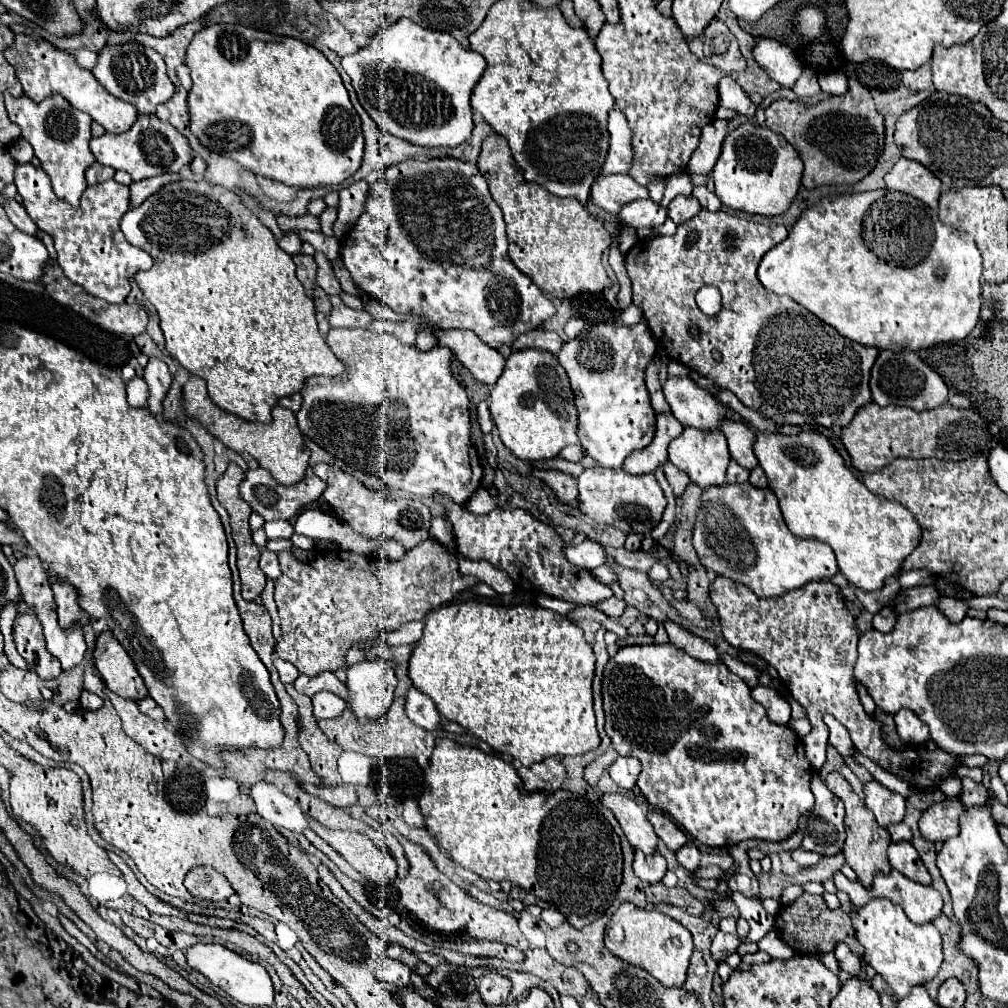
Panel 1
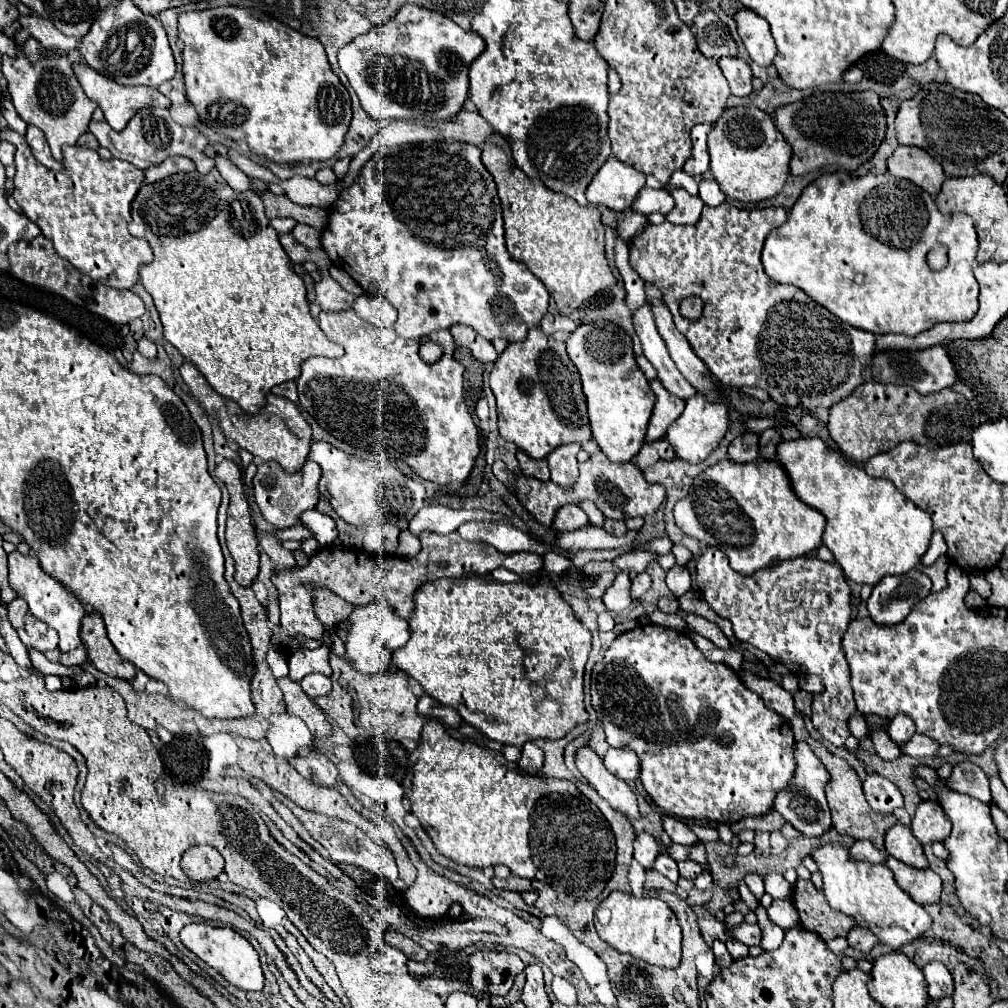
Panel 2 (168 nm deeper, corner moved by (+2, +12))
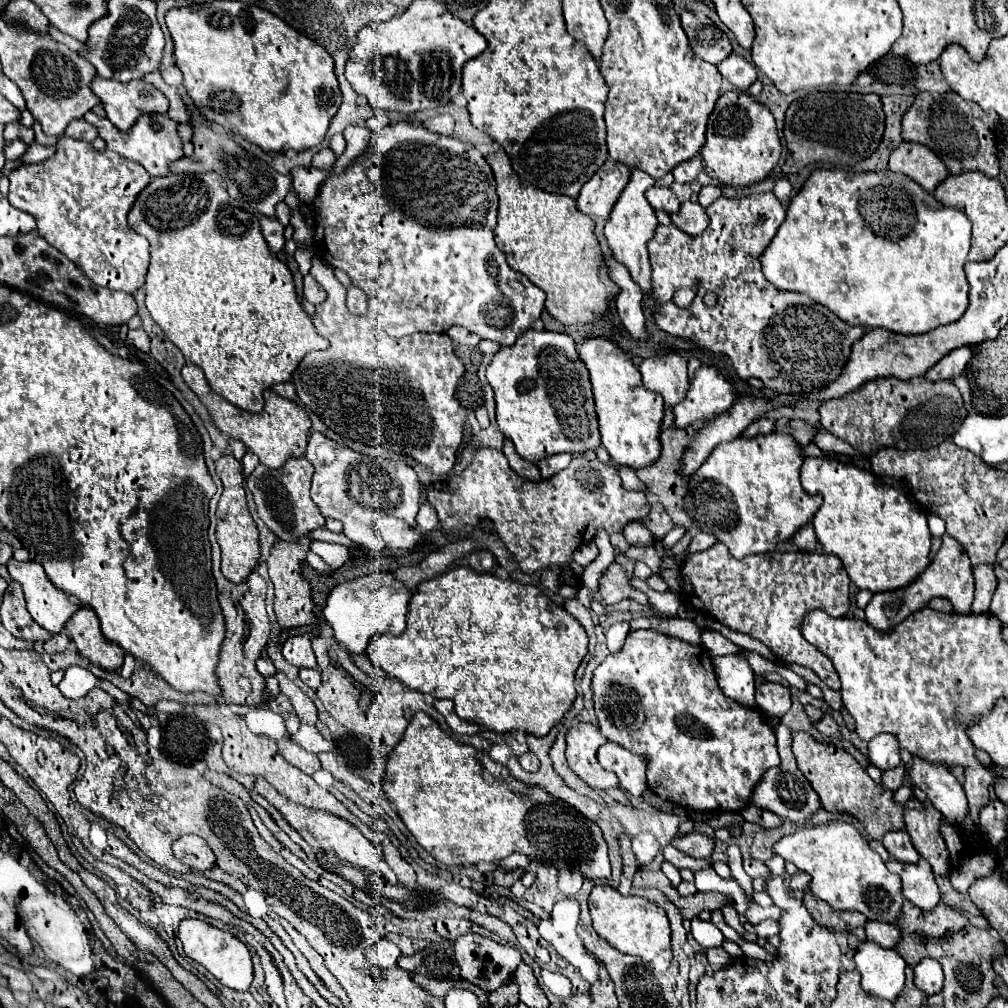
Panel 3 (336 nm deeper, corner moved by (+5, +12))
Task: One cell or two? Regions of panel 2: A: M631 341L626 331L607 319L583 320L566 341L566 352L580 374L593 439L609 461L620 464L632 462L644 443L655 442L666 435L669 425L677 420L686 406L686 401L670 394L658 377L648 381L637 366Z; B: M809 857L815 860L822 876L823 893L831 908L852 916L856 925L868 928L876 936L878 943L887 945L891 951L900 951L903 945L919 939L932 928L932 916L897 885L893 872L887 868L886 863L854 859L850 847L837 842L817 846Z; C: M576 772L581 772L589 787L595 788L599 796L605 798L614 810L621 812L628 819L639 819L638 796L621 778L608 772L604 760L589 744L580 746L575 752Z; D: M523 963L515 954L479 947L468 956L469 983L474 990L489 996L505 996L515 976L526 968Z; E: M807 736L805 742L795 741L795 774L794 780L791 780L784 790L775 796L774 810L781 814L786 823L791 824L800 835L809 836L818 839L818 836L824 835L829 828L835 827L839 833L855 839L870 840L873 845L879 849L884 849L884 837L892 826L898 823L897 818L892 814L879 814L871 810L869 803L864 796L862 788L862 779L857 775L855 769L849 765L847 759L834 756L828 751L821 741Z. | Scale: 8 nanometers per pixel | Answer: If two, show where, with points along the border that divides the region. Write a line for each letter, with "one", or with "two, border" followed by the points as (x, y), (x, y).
A: two, border (649, 381), (650, 390), (654, 394), (655, 399), (647, 424), (644, 442)
B: one
C: one
D: one
E: two, border (806, 741), (828, 774), (824, 796), (832, 826)

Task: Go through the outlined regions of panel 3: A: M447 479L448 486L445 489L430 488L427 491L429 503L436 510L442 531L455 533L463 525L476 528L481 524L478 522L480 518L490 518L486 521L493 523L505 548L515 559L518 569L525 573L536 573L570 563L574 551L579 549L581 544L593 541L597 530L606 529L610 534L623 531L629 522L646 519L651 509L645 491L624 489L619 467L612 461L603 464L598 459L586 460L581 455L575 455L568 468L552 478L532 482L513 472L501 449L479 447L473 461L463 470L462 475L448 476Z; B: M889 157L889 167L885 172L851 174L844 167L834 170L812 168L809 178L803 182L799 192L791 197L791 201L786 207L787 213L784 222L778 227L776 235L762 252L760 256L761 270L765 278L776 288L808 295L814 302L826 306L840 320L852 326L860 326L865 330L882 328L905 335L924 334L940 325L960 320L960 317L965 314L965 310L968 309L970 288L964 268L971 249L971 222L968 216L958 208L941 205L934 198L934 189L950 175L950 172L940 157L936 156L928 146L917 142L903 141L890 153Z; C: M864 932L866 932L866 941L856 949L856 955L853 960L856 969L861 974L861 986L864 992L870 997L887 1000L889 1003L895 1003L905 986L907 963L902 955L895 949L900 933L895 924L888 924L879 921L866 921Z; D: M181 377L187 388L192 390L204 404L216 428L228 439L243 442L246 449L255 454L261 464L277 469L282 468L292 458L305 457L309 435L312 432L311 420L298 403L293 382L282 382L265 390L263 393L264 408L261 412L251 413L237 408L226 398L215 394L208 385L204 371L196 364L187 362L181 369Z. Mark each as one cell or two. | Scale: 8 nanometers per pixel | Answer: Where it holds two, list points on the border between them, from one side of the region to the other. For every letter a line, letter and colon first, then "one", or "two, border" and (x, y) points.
A: one
B: two, border (888, 170), (901, 172), (911, 177), (928, 192), (932, 193)
C: two, border (866, 941), (880, 945), (894, 947)
D: two, border (270, 389), (283, 397), (297, 401)

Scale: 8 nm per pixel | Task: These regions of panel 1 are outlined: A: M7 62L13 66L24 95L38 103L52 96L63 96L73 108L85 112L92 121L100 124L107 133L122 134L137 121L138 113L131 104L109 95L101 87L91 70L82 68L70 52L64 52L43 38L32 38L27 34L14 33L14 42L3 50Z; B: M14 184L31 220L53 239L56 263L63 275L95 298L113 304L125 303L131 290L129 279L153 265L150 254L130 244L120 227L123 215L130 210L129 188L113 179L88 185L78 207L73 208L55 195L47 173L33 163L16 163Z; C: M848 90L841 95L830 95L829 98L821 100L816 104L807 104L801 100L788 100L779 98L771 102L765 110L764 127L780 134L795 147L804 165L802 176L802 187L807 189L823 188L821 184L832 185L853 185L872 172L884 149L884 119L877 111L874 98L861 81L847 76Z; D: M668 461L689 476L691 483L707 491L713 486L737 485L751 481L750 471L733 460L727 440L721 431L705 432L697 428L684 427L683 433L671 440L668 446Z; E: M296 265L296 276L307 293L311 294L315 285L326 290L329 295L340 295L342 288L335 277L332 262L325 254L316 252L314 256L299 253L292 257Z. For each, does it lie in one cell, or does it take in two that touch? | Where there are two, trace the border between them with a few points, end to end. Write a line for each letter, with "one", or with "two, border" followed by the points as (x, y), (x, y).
A: one
B: one
C: one
D: two, border (732, 459), (725, 471), (728, 483)
E: two, border (314, 256), (313, 259), (317, 269), (315, 274), (316, 284)

